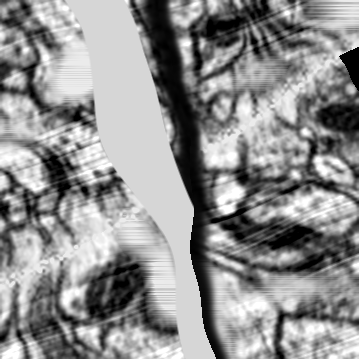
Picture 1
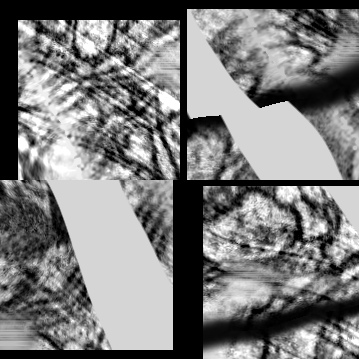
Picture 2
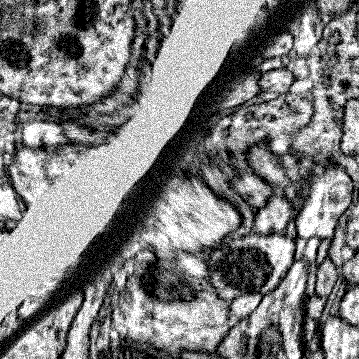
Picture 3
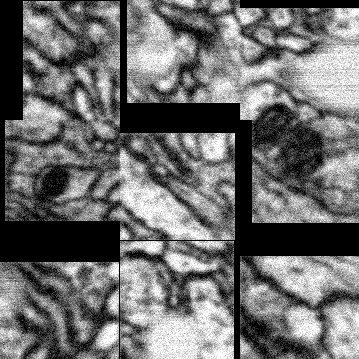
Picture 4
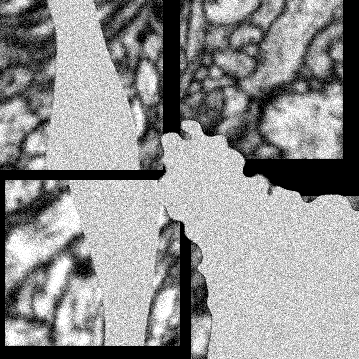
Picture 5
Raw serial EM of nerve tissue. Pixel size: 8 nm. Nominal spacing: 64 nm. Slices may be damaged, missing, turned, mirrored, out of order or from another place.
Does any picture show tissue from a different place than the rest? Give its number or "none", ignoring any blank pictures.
none

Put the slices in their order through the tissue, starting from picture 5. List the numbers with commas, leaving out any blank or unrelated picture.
5, 1, 4, 2, 3

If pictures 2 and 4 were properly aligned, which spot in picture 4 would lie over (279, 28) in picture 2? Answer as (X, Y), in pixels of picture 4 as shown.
(192, 95)

